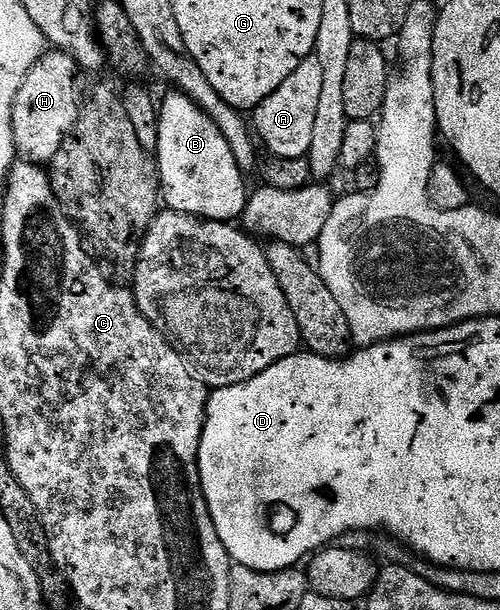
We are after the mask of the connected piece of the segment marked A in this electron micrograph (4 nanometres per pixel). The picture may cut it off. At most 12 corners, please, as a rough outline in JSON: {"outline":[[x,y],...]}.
{"outline":[[321,59],[254,109],[270,156],[306,157],[321,100]]}

